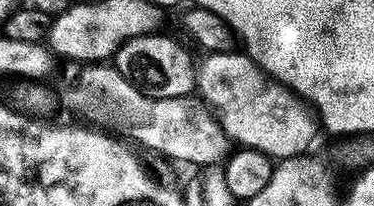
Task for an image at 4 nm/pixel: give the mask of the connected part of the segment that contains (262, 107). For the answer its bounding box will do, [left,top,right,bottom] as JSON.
[195,52,317,161]

